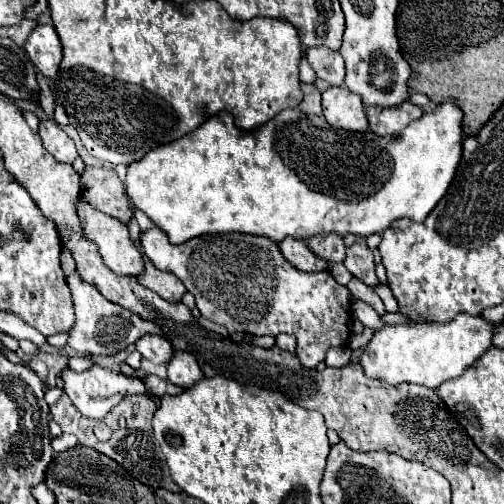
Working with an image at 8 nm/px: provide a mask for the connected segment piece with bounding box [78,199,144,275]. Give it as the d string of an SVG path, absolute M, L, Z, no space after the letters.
M84 199L78 203L84 235L96 241L104 263L118 275L140 275L144 271L142 253L130 241L128 229L102 211L90 207Z

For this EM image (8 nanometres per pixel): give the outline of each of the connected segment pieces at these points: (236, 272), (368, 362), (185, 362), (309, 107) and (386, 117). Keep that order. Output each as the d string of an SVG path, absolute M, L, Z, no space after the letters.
M154 227L140 241L158 269L182 279L184 287L194 295L202 317L224 325L230 333L290 333L298 341L296 357L304 367L316 367L330 347L342 347L350 337L348 289L336 283L328 271L302 273L294 269L282 257L278 245L266 237L216 233L172 245L168 235Z
M458 315L450 323L416 323L416 325L386 325L382 331L376 331L370 343L366 345L360 365L370 379L382 379L390 385L400 383L416 383L430 389L436 389L446 379L454 379L466 371L490 345L492 345L492 331L494 325L488 323L484 317L472 315Z
M176 351L174 353L172 361L168 363L168 381L170 383L188 389L194 383L198 383L202 377L204 377L204 373L198 367L194 355L184 353L184 351Z
M302 83L302 91L304 91L304 99L298 105L300 111L304 113L314 113L314 115L322 115L322 107L320 107L320 91L314 85Z
M408 99L396 107L366 107L370 129L378 135L398 135L412 121L420 119L422 113L422 107Z

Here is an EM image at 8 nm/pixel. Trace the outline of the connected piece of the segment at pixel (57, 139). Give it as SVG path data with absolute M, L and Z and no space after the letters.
M40 119L38 135L44 141L46 151L60 163L72 163L76 159L76 147L74 141L60 129L52 119Z

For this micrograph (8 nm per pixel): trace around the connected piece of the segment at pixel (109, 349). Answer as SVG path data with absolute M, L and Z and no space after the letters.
M72 273L66 277L66 283L70 287L72 299L74 299L74 327L68 331L68 347L76 353L92 353L92 355L114 355L120 349L126 349L128 345L134 345L142 335L163 335L161 329L154 327L154 323L140 319L138 315L130 313L128 309L110 303L100 295L100 291L80 279L78 273Z

